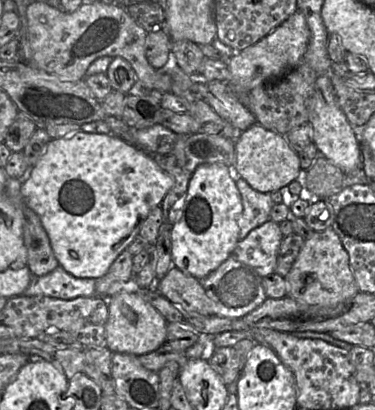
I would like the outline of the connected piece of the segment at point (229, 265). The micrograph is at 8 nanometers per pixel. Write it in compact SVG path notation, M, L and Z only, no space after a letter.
M231 255L200 282L213 302L213 315L223 318L243 318L267 299L262 278L253 268L239 262Z

